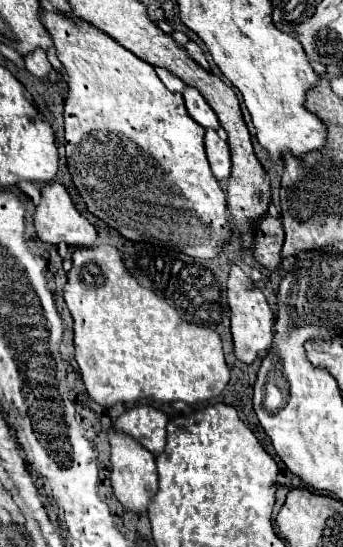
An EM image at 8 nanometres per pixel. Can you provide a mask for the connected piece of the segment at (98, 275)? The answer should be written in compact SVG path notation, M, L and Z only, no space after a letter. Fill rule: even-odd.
M95 245L77 249L73 253L73 267L67 273L63 297L73 315L75 359L79 363L81 379L89 397L101 407L135 403L139 399L153 399L157 403L185 401L189 405L197 405L221 395L229 383L229 369L221 349L221 337L207 327L183 321L175 307L157 297L151 289L141 287L125 269L115 247Z

